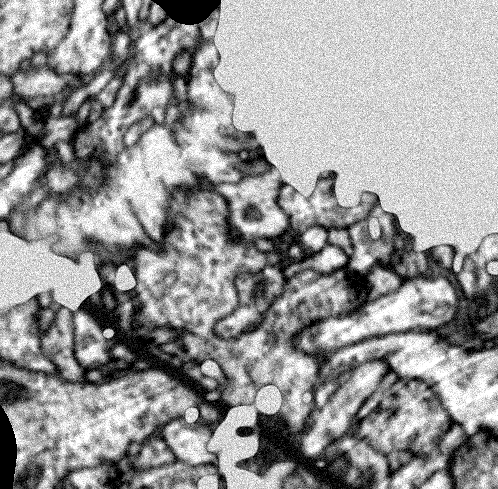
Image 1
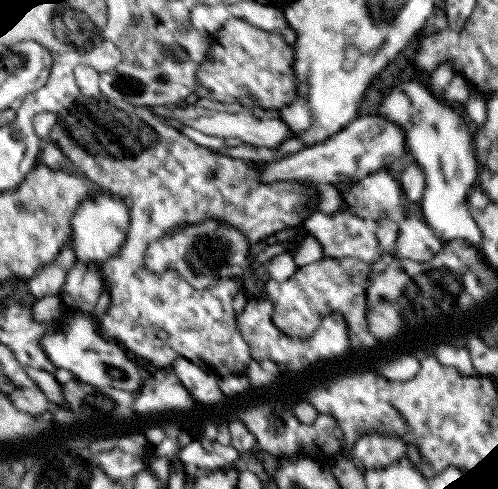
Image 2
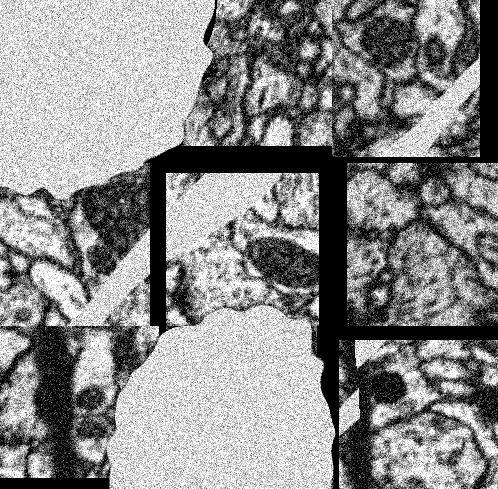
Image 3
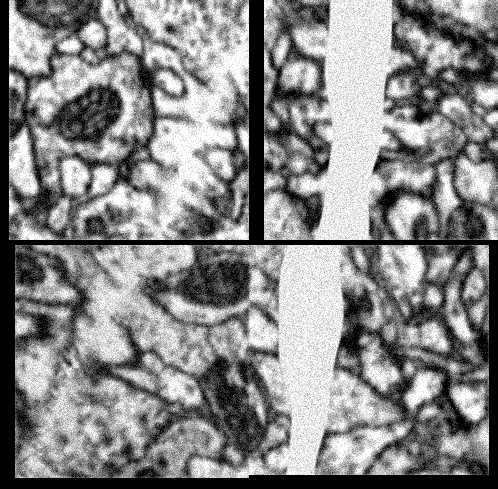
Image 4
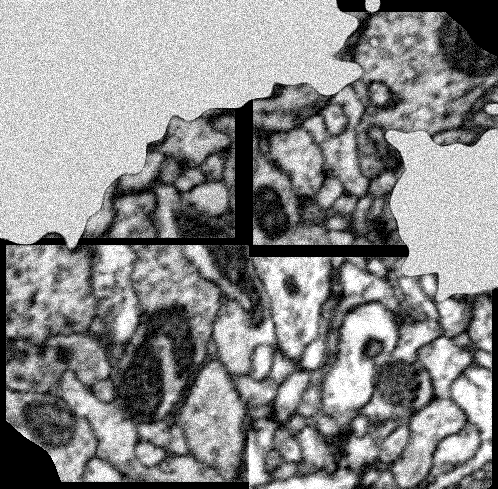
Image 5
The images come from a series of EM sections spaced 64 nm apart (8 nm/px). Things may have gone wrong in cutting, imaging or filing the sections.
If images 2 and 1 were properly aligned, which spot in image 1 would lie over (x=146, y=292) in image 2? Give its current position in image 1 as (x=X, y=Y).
(x=201, y=315)

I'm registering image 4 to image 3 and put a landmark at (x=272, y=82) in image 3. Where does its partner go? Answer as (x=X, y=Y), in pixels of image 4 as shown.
(x=434, y=341)

